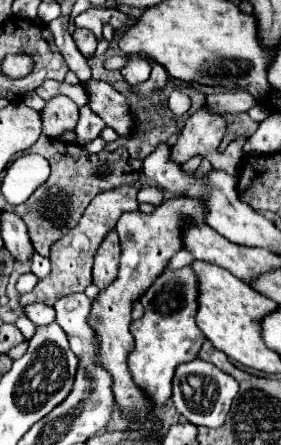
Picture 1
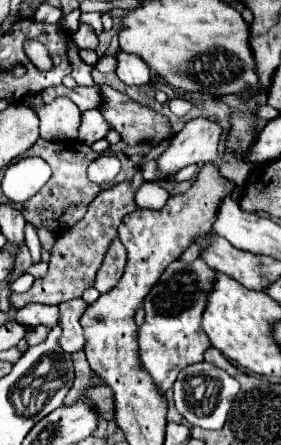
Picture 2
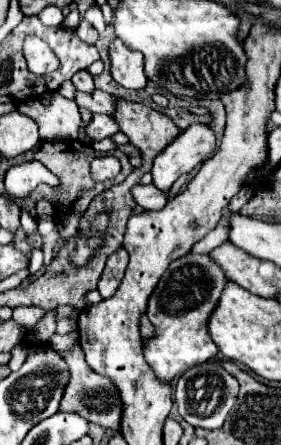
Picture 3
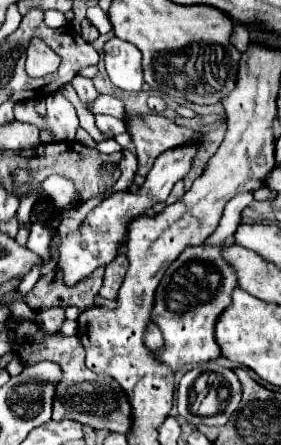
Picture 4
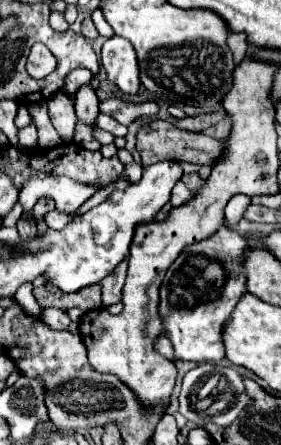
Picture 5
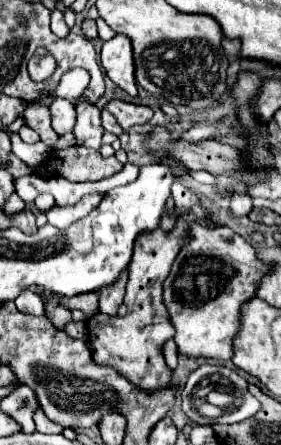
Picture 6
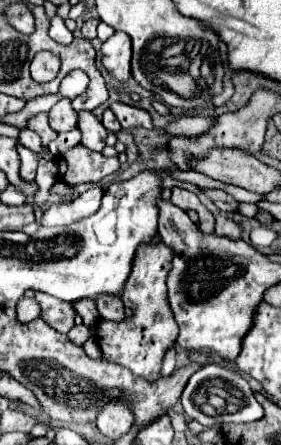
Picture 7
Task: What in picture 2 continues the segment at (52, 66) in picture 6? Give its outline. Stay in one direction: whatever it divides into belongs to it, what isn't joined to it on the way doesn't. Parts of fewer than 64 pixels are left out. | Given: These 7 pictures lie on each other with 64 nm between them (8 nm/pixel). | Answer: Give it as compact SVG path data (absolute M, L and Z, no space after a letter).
M26 42L24 50L28 54L28 58L38 66L38 68L50 68L50 56L46 52L46 48L40 42Z

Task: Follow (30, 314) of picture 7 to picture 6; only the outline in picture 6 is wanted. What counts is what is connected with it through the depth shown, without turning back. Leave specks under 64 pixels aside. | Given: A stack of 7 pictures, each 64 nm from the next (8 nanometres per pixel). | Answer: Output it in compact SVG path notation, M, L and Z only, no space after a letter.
M26 288L26 292L22 292L16 298L16 306L18 306L20 312L34 314L34 316L44 316L44 302L40 300L40 296L36 292L30 292L28 288Z

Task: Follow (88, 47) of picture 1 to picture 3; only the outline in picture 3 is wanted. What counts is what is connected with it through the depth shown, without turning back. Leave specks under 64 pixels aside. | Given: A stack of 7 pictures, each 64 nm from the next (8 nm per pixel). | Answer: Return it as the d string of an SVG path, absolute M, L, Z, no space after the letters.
M82 20L80 26L76 28L76 36L78 36L82 42L86 42L86 44L96 44L96 40L98 40L96 28L92 28L92 24L88 24L86 20Z

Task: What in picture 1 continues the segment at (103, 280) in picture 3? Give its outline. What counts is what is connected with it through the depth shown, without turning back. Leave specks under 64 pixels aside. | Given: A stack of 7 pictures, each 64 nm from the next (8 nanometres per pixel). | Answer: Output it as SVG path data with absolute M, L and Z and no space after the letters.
M112 230L104 244L100 244L100 252L96 252L92 280L98 288L106 288L118 274L118 254L120 254L120 240L118 234Z

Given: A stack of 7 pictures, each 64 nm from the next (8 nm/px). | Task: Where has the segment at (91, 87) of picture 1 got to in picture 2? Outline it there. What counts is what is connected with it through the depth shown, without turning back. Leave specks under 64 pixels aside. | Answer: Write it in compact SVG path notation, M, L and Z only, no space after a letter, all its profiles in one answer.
M106 84L100 86L100 92L104 92L104 108L98 110L126 144L134 146L144 140L160 142L172 134L166 116L154 112L152 108L140 106L126 94Z

